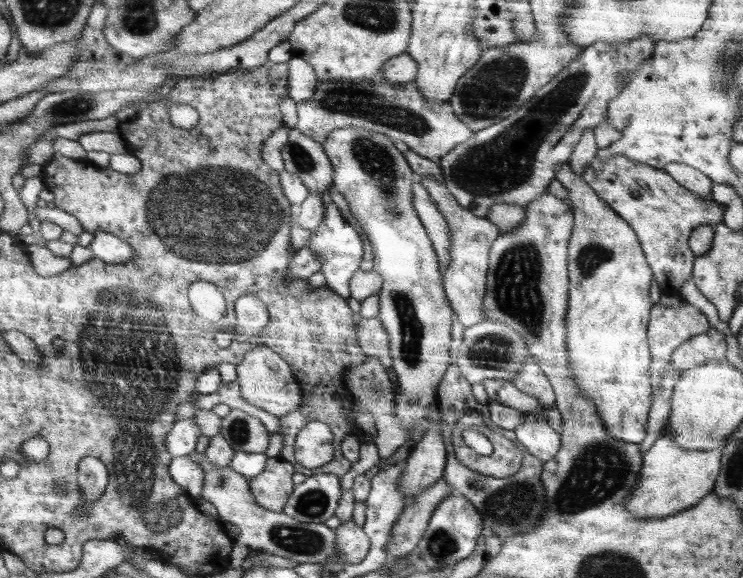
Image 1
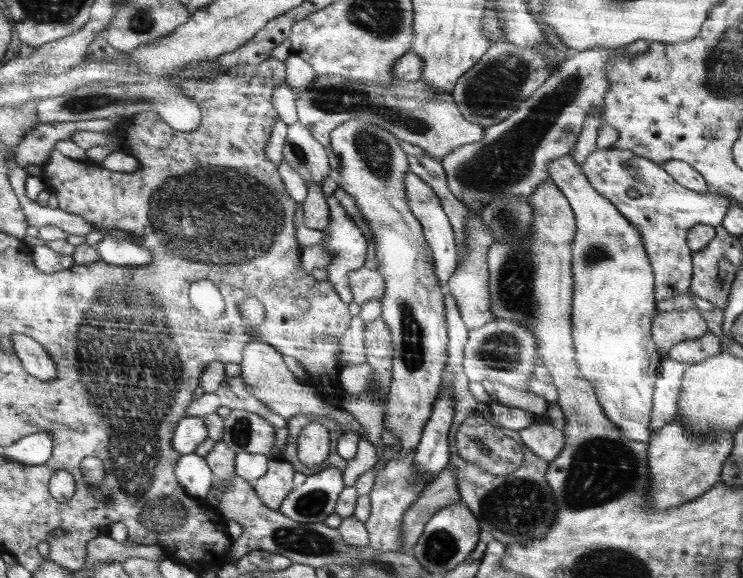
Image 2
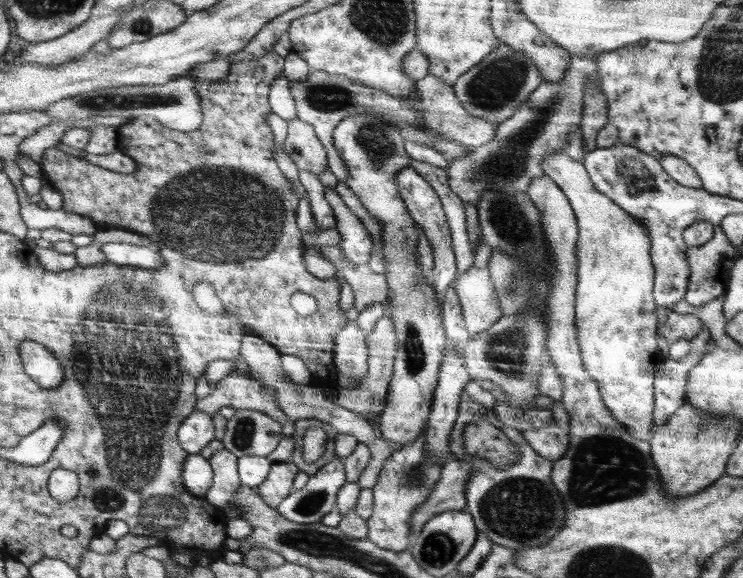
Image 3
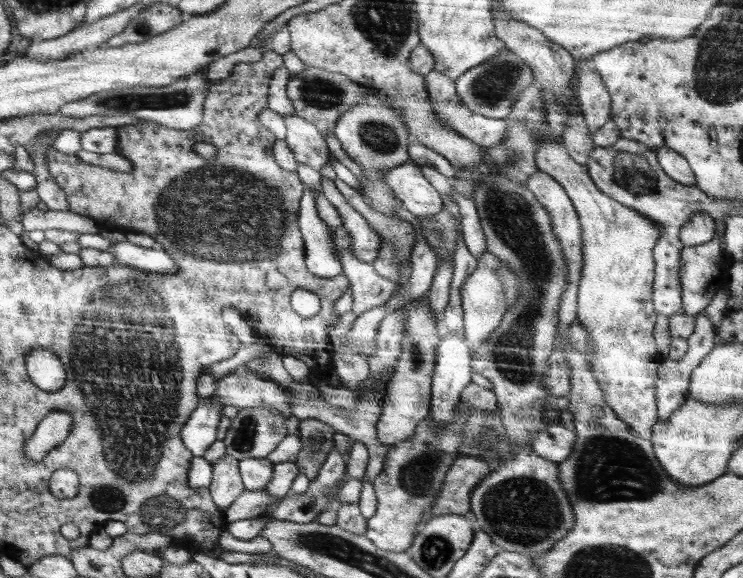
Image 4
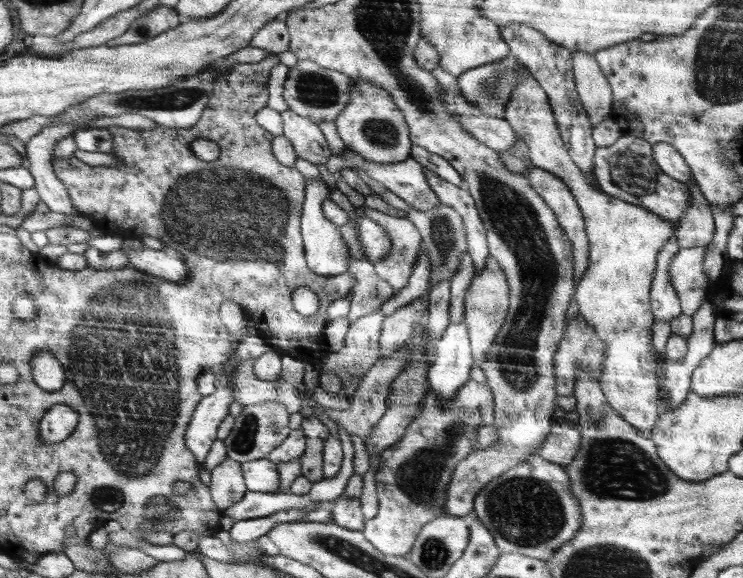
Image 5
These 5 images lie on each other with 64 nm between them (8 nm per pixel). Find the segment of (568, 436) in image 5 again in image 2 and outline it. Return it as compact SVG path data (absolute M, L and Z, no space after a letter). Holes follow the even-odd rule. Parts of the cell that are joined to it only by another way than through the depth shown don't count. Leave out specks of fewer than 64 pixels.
M530 423L518 430L521 442L540 458L554 461L566 446L564 430L556 429L551 423Z

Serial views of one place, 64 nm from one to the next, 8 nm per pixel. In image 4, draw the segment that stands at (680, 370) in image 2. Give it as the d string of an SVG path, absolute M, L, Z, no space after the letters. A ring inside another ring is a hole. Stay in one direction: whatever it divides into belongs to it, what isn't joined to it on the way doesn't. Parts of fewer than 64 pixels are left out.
M696 315L695 332L686 339L689 349L678 360L665 360L659 368L660 382L656 382L659 400L659 422L668 420L689 396L689 382L700 361L716 346L714 325L706 315Z

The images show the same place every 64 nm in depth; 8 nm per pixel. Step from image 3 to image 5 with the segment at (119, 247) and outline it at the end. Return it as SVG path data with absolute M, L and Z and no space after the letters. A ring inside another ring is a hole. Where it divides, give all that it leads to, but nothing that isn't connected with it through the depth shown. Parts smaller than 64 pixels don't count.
M123 250L130 267L145 271L151 275L162 277L164 280L182 282L189 275L189 268L178 255L165 250Z

